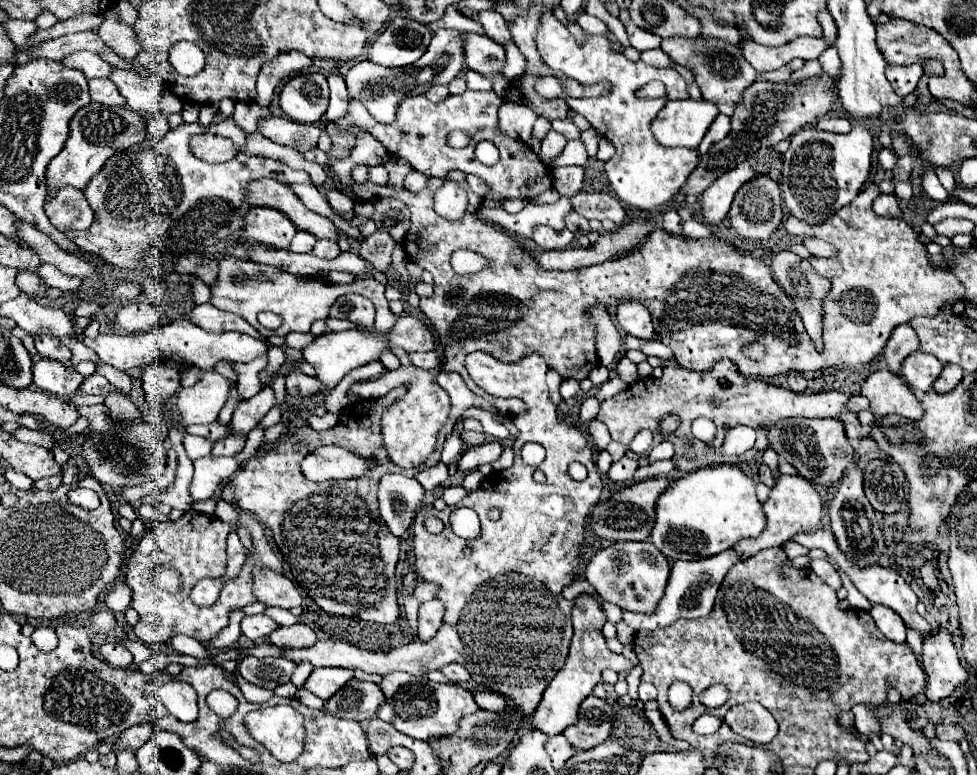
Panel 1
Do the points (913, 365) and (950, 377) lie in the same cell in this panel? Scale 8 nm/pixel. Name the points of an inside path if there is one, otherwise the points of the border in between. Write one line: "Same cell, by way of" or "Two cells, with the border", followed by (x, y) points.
Two cells, with the border (933, 391), (933, 385), (935, 384), (935, 381), (939, 379), (940, 374), (943, 372), (945, 365)

